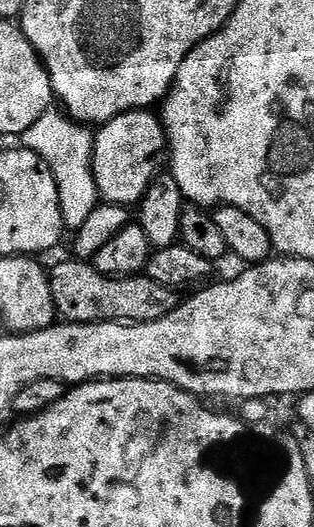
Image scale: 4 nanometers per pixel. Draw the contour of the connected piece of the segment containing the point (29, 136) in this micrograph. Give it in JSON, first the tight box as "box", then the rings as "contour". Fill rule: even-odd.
{"box":[21,107,101,231],"contour":[[[52,107],[41,115],[41,119],[37,119],[37,123],[33,123],[33,127],[29,127],[29,131],[21,134],[21,145],[33,151],[49,167],[49,171],[53,171],[64,226],[71,231],[79,229],[101,201],[93,179],[95,133],[88,126],[72,121],[66,112]]]}

